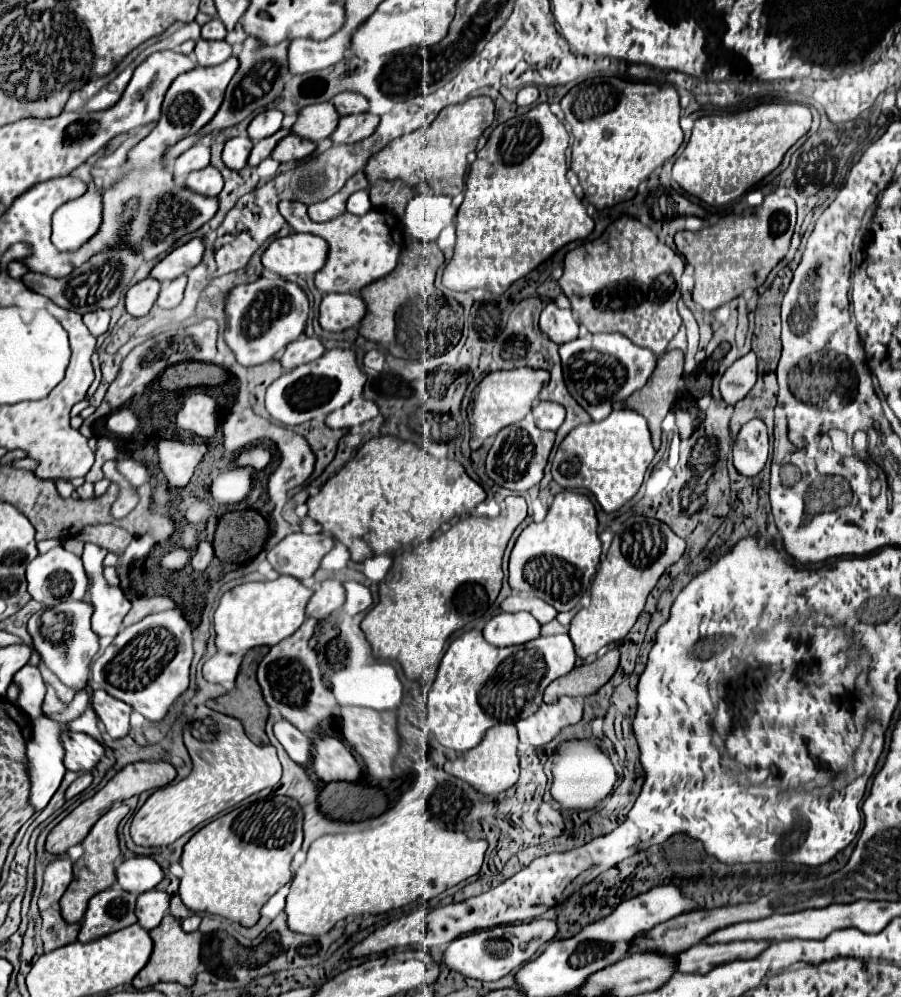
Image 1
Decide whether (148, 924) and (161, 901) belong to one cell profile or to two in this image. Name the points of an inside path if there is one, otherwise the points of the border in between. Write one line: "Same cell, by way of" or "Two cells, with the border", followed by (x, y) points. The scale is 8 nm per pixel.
Same cell, by way of (153, 921)

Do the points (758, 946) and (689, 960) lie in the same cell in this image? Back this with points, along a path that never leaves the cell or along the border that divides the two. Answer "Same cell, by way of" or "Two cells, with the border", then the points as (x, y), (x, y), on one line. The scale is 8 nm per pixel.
Same cell, by way of (722, 950)

